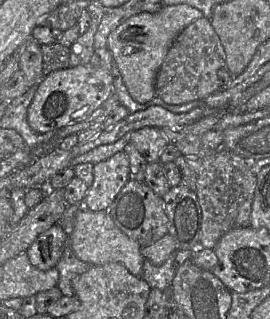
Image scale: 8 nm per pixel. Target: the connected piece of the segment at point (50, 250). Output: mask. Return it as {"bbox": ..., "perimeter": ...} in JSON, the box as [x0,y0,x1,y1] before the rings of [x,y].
{"bbox":[26,224,68,271],"perimeter":[[[54,224],[41,233],[26,251],[30,263],[43,271],[56,267],[68,245],[68,236],[60,224]]]}

